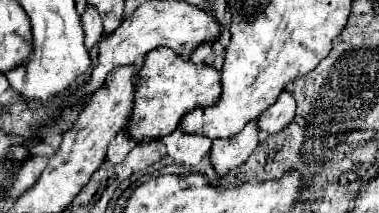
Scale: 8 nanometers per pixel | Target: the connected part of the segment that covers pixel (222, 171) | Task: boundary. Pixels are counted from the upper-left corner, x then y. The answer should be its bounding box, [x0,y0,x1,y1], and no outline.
[209,120,259,178]

